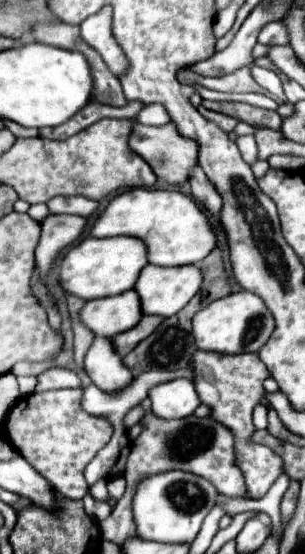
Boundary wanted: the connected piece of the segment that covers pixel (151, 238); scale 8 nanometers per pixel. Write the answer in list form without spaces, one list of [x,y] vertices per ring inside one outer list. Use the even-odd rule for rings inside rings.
[[[132,188],[116,196],[92,226],[92,236],[136,236],[148,244],[148,260],[158,266],[186,266],[204,260],[216,248],[216,232],[202,208],[176,190]]]

